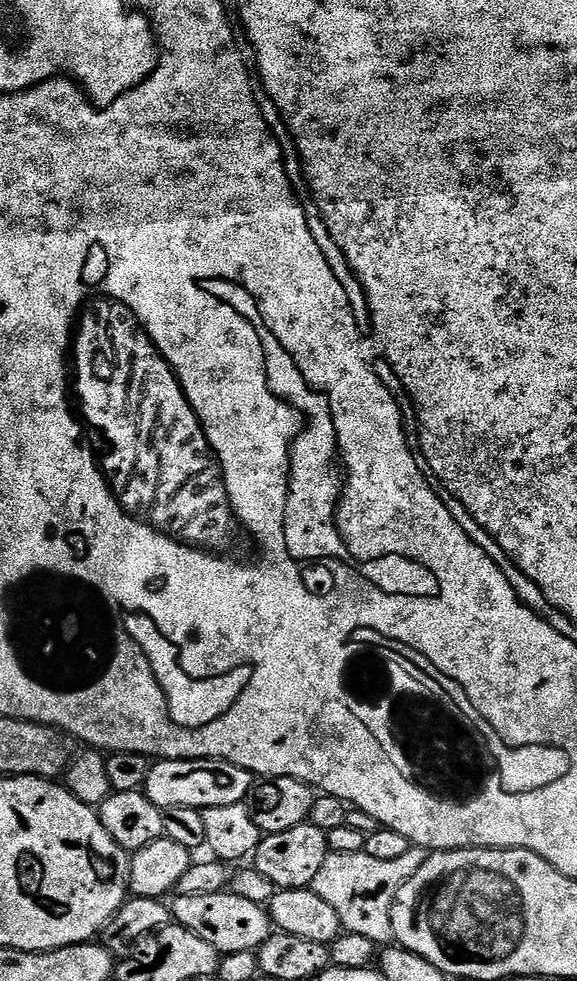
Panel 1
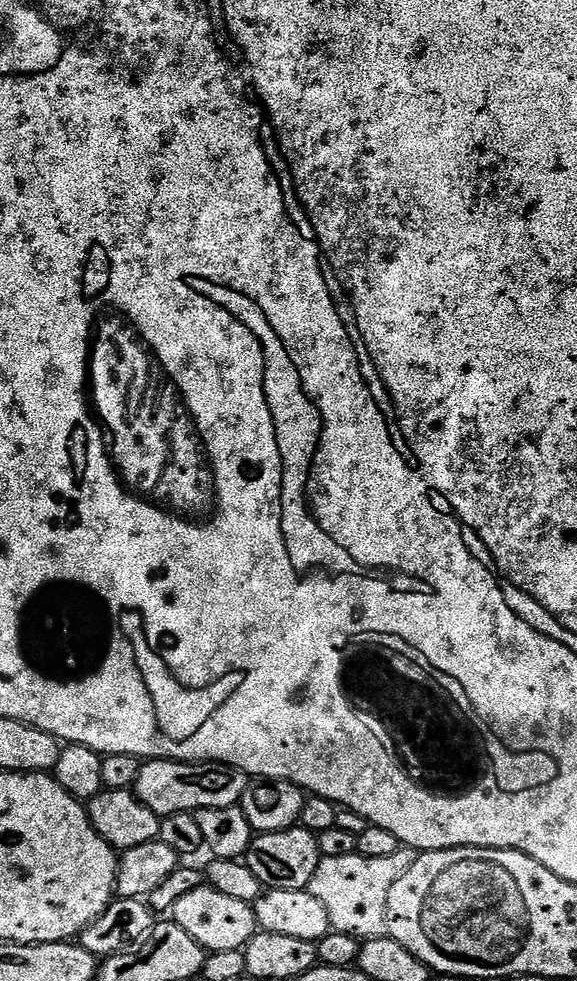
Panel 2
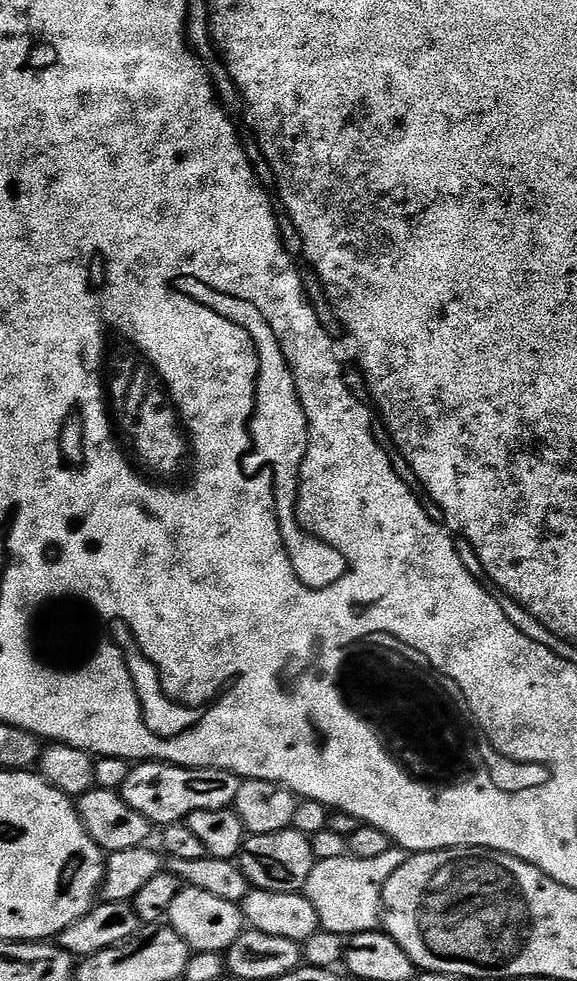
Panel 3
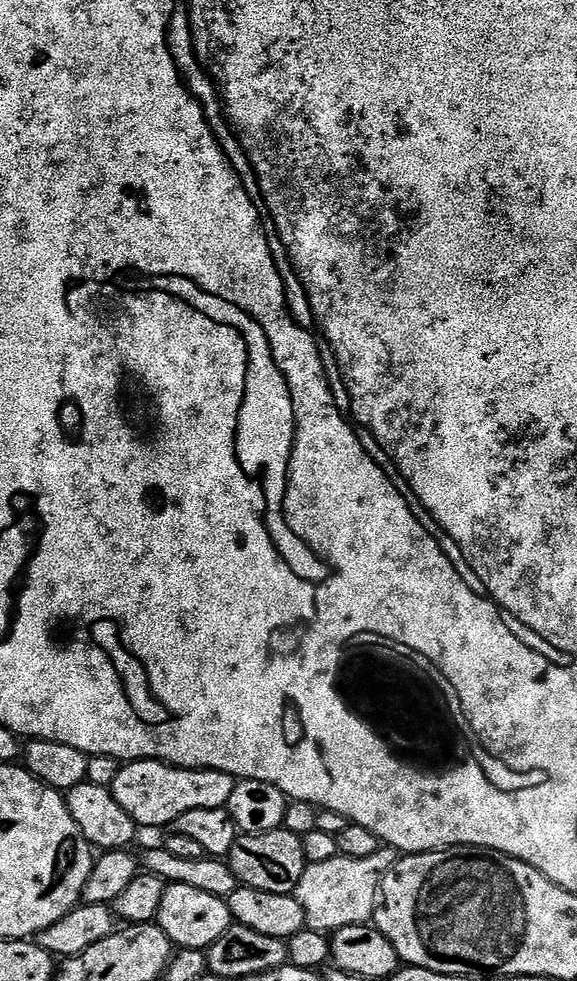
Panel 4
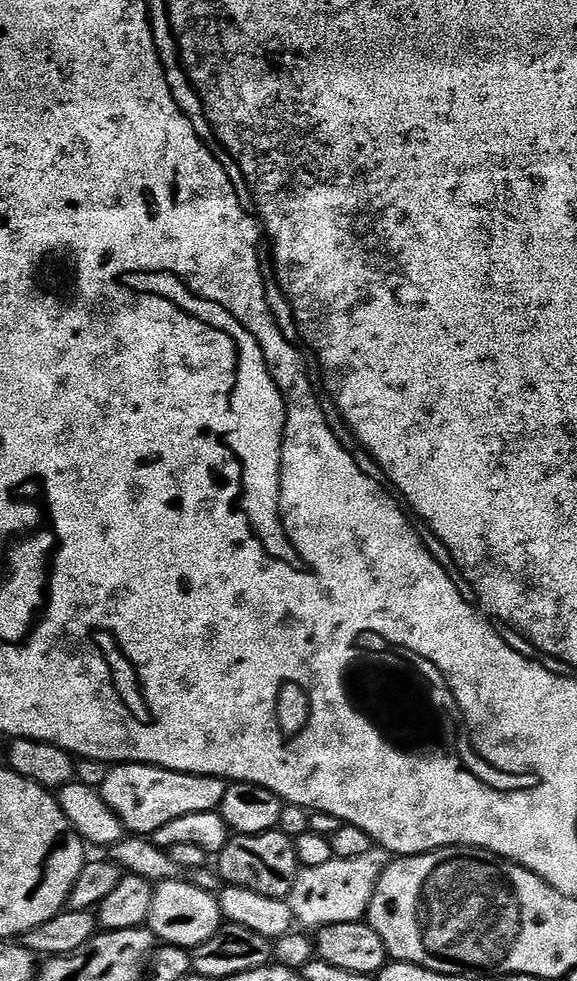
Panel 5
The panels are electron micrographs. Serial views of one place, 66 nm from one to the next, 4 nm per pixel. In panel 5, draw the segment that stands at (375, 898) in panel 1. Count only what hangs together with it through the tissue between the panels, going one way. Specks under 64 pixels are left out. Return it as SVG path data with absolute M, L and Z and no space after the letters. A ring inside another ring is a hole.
M374 846L370 854L362 854L359 858L335 859L322 866L301 868L294 890L290 890L286 898L296 924L304 930L319 930L335 924L363 921L368 915L374 890L389 863L388 851Z

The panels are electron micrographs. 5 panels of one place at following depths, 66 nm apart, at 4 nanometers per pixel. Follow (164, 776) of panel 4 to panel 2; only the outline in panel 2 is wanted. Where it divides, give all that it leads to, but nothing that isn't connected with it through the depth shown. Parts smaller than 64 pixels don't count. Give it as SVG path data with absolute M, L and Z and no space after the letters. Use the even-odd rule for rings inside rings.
M149 760L141 763L136 779L135 793L154 814L161 818L179 812L195 814L199 808L225 808L237 806L248 788L247 772L228 764L211 762L185 762L182 760Z

